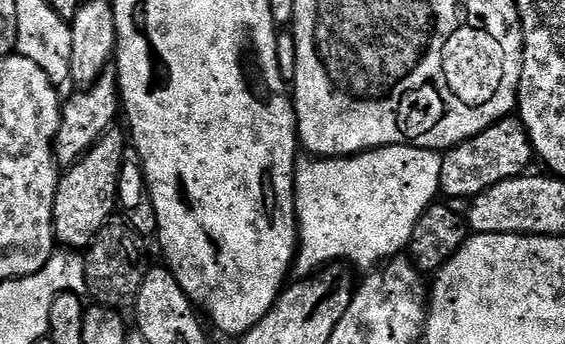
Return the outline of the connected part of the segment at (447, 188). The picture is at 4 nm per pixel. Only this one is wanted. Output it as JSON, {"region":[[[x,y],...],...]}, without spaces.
{"region":[[[520,120],[499,121],[479,135],[444,150],[441,159],[440,192],[444,196],[446,193],[449,197],[465,197],[464,199],[478,197],[483,191],[495,187],[495,183],[522,176],[532,161],[535,161],[533,142]]]}

